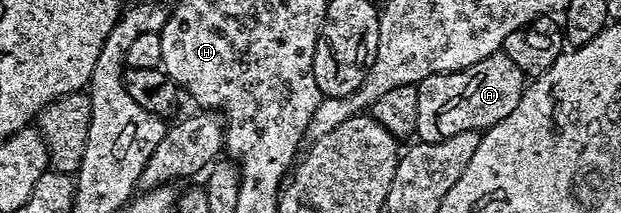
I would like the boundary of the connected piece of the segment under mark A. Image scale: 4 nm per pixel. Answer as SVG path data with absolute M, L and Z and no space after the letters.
M504 51L454 73L440 73L423 79L417 85L419 115L416 136L423 141L442 141L463 131L477 133L507 119L525 93L527 78Z

